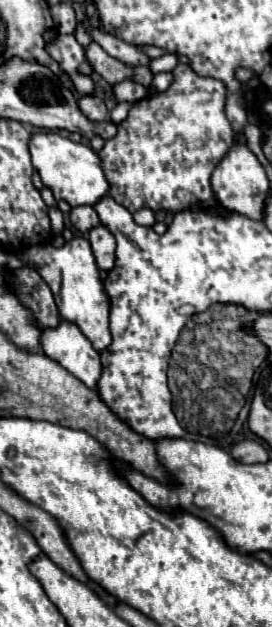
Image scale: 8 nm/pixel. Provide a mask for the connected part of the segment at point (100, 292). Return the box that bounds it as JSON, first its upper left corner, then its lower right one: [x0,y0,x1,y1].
[22,237,112,351]

